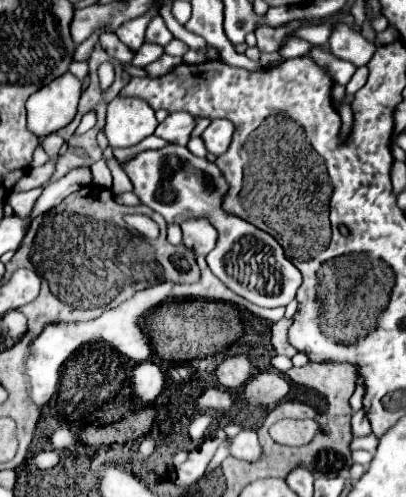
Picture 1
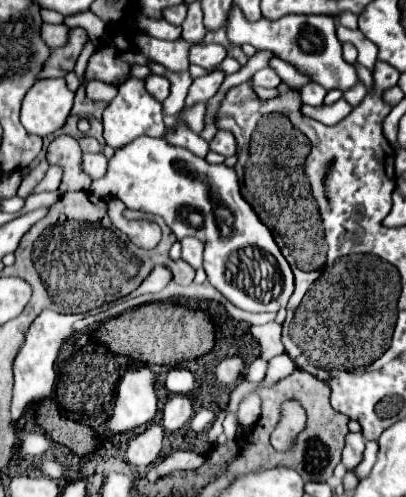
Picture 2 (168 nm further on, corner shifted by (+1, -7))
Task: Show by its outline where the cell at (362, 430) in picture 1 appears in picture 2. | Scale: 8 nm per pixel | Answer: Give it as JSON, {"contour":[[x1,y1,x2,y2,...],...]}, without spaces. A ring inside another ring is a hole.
{"contour":[[349,432,347,436,347,444,343,450,343,466,347,468,347,472,353,472,357,468,357,464,363,460,363,450,365,450,365,438,361,432,353,434]]}

